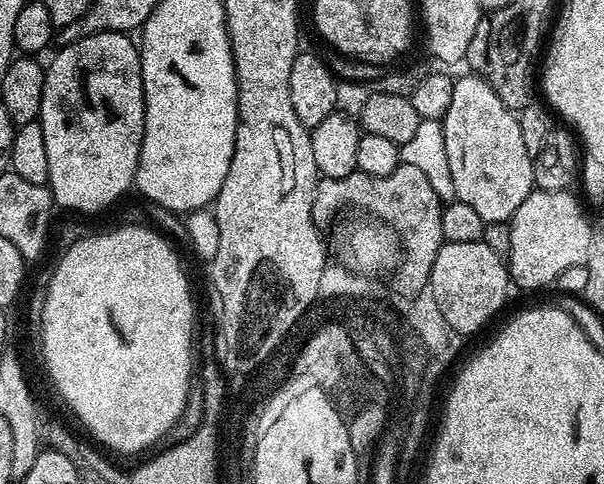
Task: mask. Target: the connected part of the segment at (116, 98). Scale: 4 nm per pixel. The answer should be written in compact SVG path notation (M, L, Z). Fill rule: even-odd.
M99 31L86 36L76 43L61 46L56 50L52 63L47 63L42 84L42 108L38 119L42 128L42 137L46 139L46 157L50 164L47 187L52 192L53 203L64 210L81 210L84 214L92 214L95 210L104 210L111 202L116 202L129 189L133 189L136 181L136 169L140 159L140 145L144 135L144 85L142 84L142 68L140 67L140 51L137 43L132 42L127 33L118 31Z

